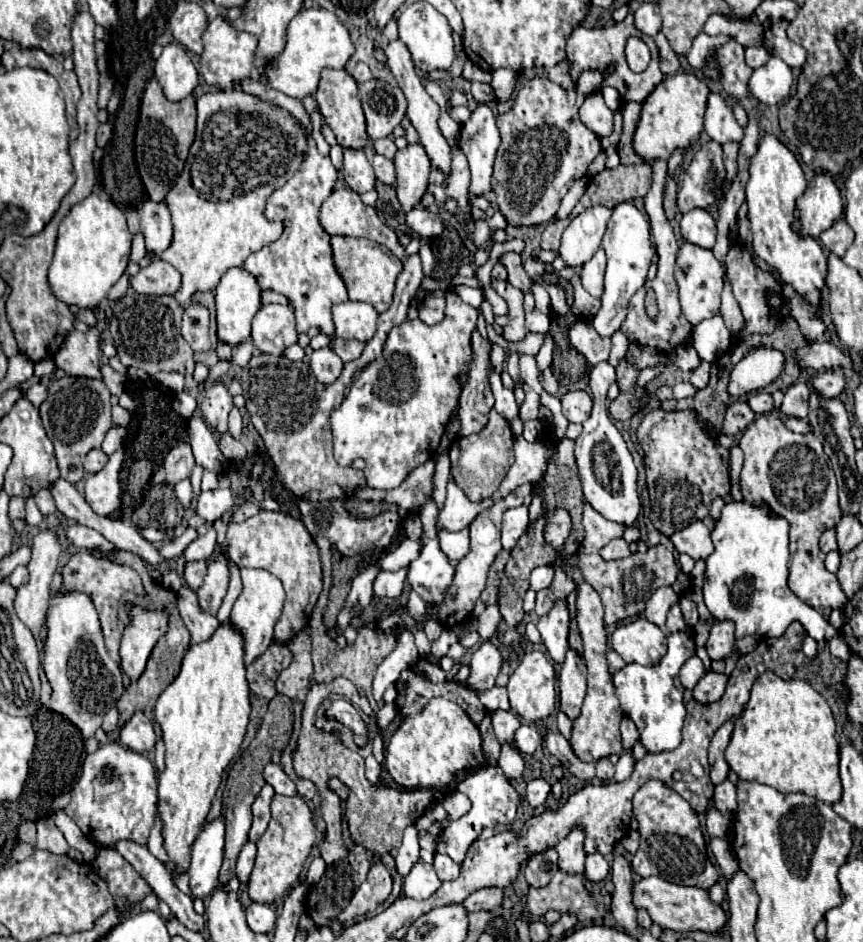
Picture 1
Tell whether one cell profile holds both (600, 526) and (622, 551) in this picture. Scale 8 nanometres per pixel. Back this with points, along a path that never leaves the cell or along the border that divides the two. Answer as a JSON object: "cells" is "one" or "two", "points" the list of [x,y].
{"cells":"two","points":[[599,553],[602,550],[602,547],[604,547],[604,545],[607,545],[612,539],[617,539],[618,537],[623,536]]}

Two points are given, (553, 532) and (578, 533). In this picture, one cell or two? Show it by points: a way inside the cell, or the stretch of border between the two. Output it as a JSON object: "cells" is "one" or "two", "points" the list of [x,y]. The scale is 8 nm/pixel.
{"cells":"two","points":[[545,509],[554,510],[556,507],[561,507],[569,510],[571,513],[572,532],[565,545],[560,549]]}

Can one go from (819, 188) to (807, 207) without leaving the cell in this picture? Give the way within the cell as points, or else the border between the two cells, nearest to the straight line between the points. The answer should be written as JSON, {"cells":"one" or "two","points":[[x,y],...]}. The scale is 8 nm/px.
{"cells":"one","points":[[814,198]]}

